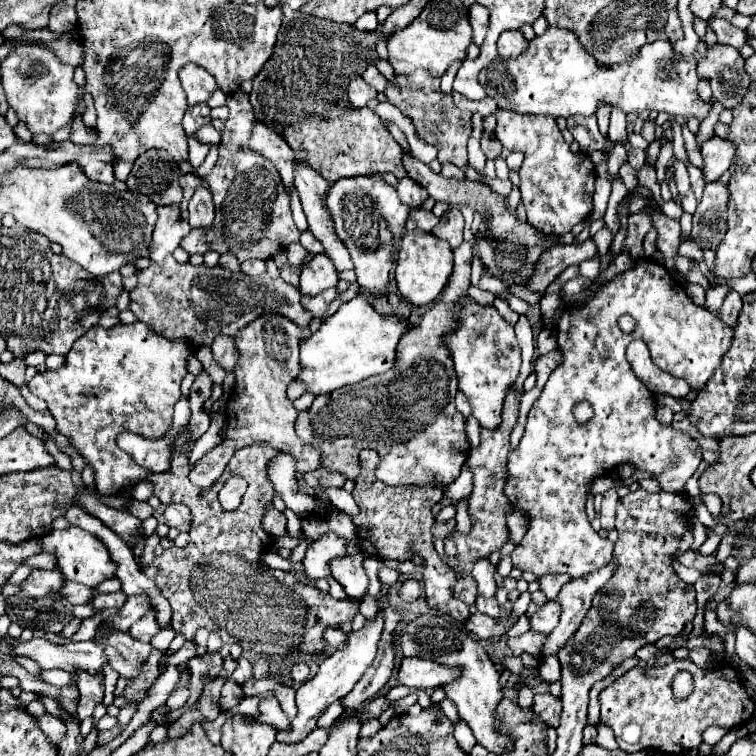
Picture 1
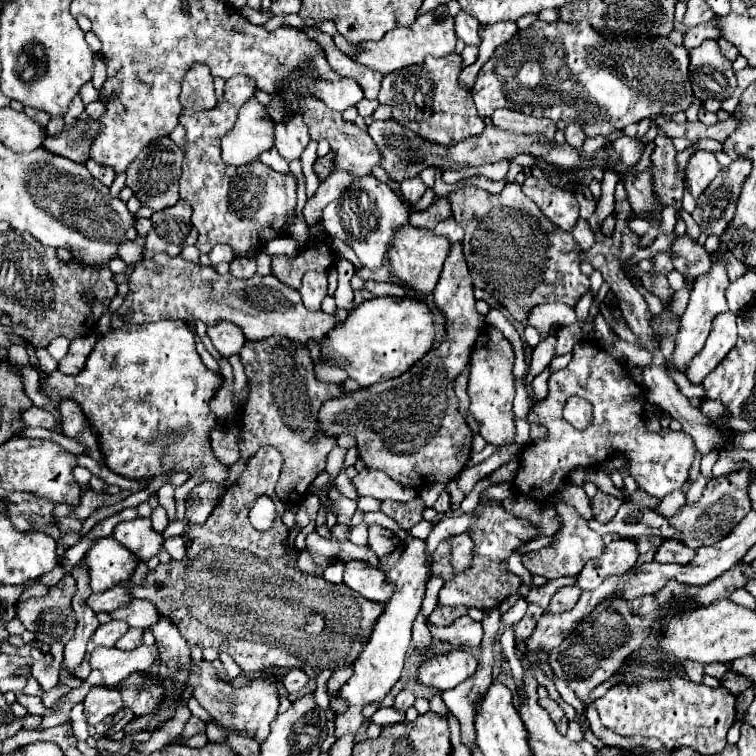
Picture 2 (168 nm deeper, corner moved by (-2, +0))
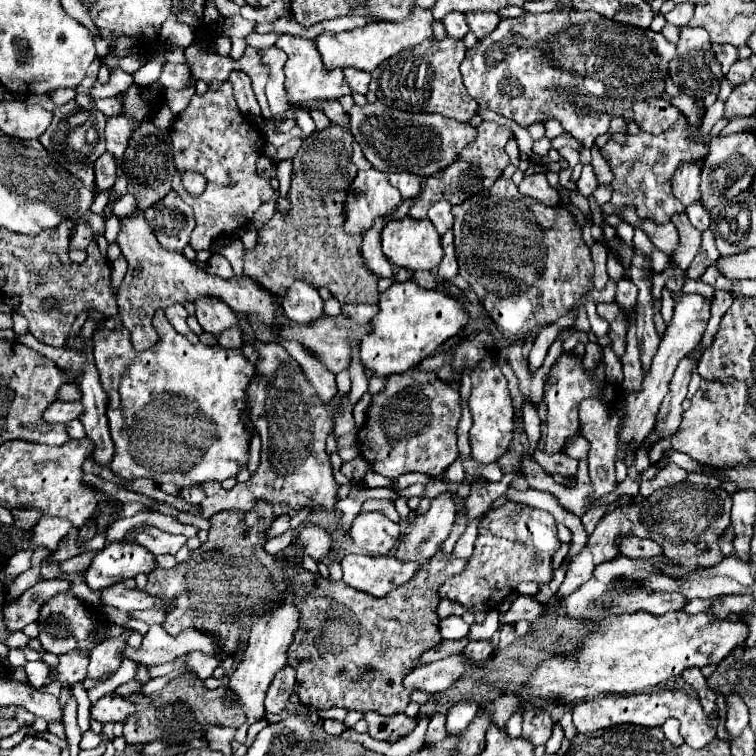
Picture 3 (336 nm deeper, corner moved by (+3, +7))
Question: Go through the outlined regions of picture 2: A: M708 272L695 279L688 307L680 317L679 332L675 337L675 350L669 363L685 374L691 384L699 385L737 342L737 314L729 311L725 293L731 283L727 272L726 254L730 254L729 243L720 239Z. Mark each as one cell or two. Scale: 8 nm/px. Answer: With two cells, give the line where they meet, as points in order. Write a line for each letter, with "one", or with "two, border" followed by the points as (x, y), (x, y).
A: two, border (728, 311), (720, 312), (714, 318), (703, 345), (691, 358), (685, 370)

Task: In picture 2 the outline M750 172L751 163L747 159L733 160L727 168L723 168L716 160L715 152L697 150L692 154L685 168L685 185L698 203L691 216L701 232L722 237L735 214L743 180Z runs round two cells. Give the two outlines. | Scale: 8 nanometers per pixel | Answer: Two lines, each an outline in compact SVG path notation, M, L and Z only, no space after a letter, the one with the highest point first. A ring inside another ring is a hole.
M697 150L688 160L685 168L685 185L692 196L697 199L708 188L712 180L722 171L723 167L716 160L715 152Z
M733 160L700 194L691 216L701 232L722 237L735 214L743 180L750 172L750 160Z

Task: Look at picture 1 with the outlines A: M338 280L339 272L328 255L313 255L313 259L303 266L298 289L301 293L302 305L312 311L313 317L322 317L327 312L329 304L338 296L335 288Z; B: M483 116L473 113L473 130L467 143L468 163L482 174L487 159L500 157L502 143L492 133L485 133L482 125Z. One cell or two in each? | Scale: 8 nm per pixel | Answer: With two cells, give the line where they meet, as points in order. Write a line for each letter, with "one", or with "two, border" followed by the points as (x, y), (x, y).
A: two, border (334, 288), (327, 287), (315, 295), (301, 295)
B: two, border (484, 132), (479, 142), (486, 159)

